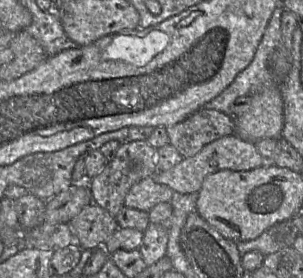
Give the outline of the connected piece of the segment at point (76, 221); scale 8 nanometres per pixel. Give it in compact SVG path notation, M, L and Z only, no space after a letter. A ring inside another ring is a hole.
M91 203L74 216L69 225L82 249L96 250L120 228L115 217L107 210Z

